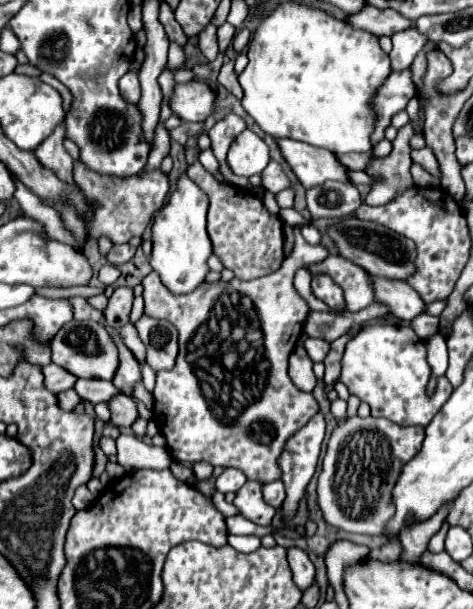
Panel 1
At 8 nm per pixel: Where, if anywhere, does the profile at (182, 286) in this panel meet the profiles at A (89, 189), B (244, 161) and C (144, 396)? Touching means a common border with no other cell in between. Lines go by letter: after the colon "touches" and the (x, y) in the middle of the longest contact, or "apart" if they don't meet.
A: touches (160, 207)
B: apart
C: apart

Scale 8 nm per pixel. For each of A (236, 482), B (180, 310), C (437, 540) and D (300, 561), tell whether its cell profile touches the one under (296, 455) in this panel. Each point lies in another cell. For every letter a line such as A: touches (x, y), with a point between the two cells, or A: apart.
A: apart
B: touches (287, 440)
C: apart
D: apart

